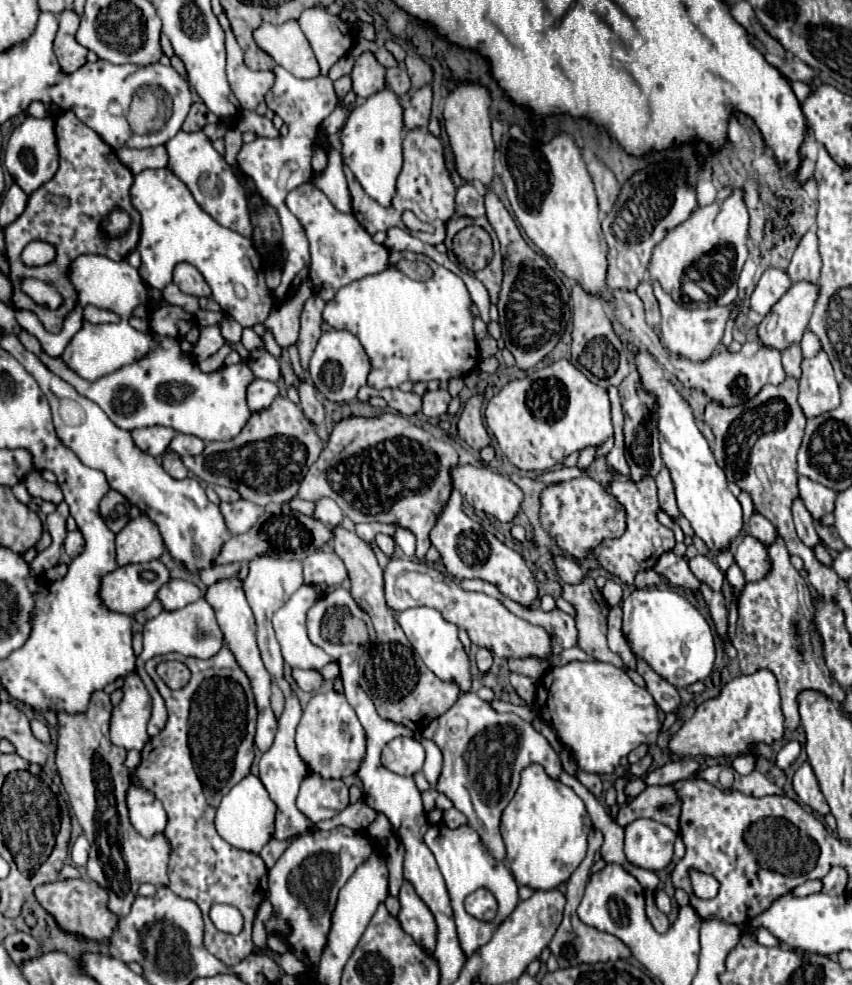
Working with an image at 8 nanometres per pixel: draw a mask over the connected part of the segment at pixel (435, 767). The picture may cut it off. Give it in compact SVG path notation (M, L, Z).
M422 737L420 743L422 743L424 751L426 751L426 761L424 761L422 771L424 771L426 779L428 779L428 783L434 787L436 781L438 781L438 777L440 777L440 771L442 771L442 751L430 739Z

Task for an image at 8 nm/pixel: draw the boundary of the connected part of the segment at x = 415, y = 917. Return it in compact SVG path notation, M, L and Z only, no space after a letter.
M404 881L400 887L400 913L398 913L398 921L402 925L402 929L412 935L412 939L422 945L426 951L434 951L436 947L436 923L432 913L428 911L428 907L422 903L422 899L416 895L414 887Z

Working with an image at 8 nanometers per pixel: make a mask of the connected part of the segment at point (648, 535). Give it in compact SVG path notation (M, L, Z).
M644 477L640 483L632 483L632 479L614 481L614 483L610 483L610 491L624 505L626 515L628 515L628 521L626 521L628 527L626 527L626 533L622 537L602 541L594 551L600 559L600 565L608 573L620 577L622 583L632 585L638 571L654 567L662 553L674 549L674 533L672 533L672 529L660 525L656 519L656 511L660 510L656 479Z

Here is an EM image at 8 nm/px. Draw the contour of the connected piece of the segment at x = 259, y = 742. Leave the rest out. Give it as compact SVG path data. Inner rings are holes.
M224 579L224 581L218 581L218 583L210 585L208 591L206 591L206 601L216 611L216 619L218 619L218 625L220 625L222 633L224 633L224 641L232 649L238 665L246 671L246 675L252 681L252 691L254 691L256 705L258 705L256 747L264 753L264 751L268 751L272 747L274 735L276 735L276 717L274 717L274 711L270 707L270 685L272 685L272 677L268 675L266 667L264 667L264 663L260 659L260 651L258 651L258 645L256 645L256 635L254 635L254 631L256 631L254 615L252 615L252 609L248 605L246 597L244 597L240 579Z

